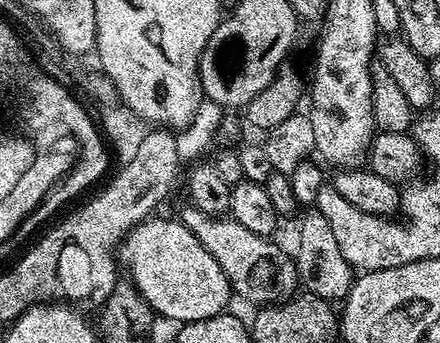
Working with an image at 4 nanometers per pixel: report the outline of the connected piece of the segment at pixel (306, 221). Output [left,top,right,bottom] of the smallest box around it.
[272,210,354,300]

